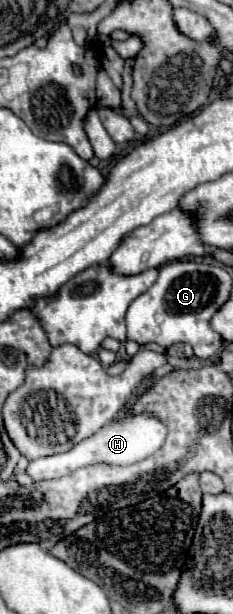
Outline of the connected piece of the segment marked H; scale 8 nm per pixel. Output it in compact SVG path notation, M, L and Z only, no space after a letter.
M141 413L141 415L127 415L123 419L113 419L109 421L105 427L101 427L95 435L83 439L81 443L77 443L73 449L59 453L59 455L51 455L51 457L41 457L37 461L31 461L27 467L27 473L39 481L39 479L53 479L53 477L63 477L71 471L77 471L81 467L89 467L89 465L133 465L139 463L147 457L151 457L157 449L161 449L163 441L167 437L167 425L153 413Z

